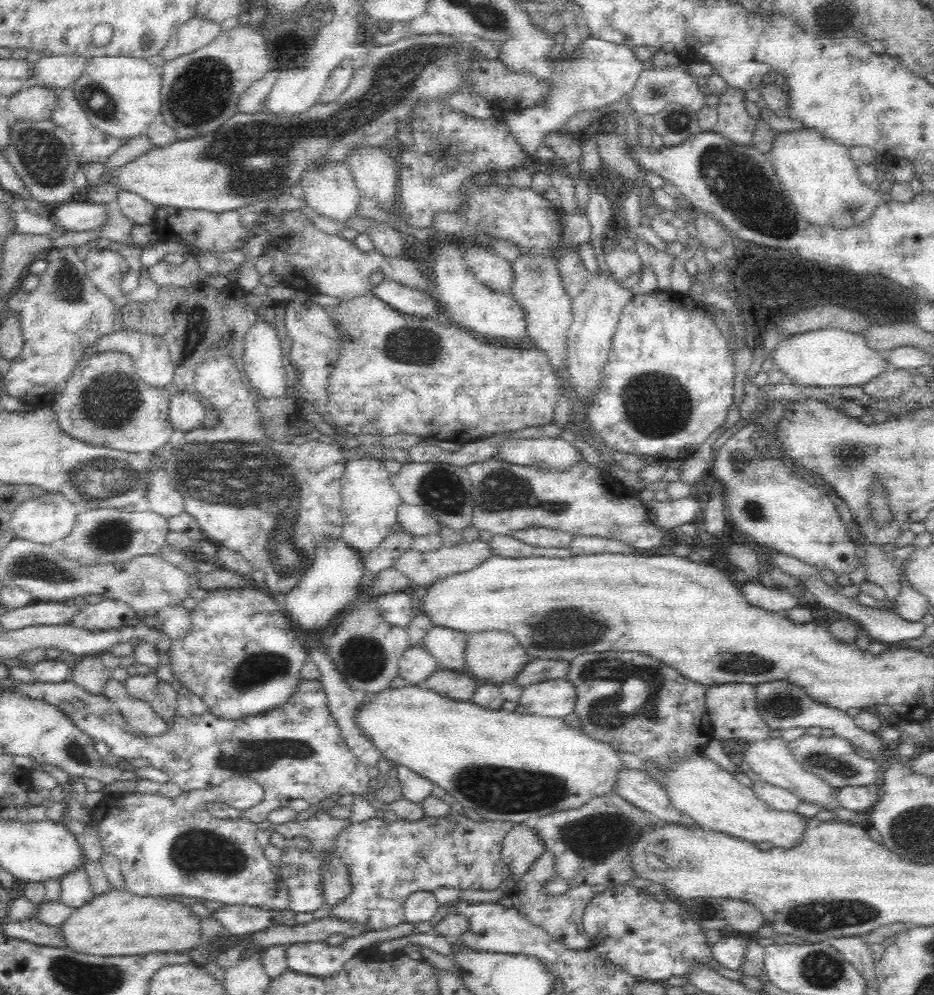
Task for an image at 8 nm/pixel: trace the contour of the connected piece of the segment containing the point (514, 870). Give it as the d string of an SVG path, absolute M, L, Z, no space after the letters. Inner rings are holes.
M526 824L514 825L501 843L502 861L514 880L521 879L544 853L542 841Z

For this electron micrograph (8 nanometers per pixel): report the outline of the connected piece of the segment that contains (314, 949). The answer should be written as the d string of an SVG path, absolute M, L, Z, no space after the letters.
M404 921L394 928L381 930L382 932L367 932L353 938L348 937L340 946L332 946L326 943L326 941L292 945L287 947L287 965L288 968L294 972L310 974L322 978L331 977L332 975L338 974L342 970L344 964L354 955L357 955L360 950L364 950L364 948L370 946L373 947L379 941L392 941L393 939L406 937L407 935L413 934L412 930L414 930L413 924Z

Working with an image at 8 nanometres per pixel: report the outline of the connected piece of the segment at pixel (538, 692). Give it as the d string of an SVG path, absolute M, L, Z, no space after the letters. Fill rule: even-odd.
M560 678L526 686L518 704L527 715L563 719L573 713L576 699L574 684Z

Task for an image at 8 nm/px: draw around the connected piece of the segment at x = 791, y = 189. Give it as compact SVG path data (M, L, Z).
M808 128L778 131L774 136L768 156L773 164L782 189L790 196L798 216L812 224L830 224L832 227L855 226L864 222L877 206L877 189L865 186L858 175L858 166L851 157L849 147L826 138L823 134Z

